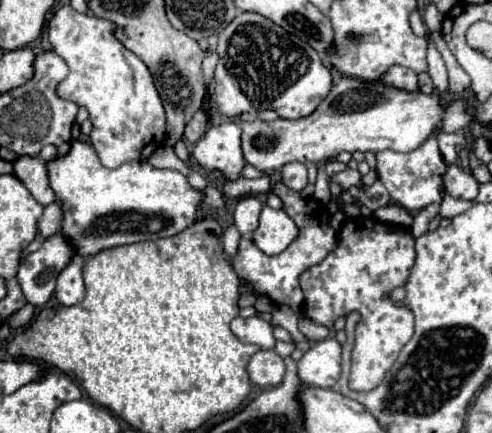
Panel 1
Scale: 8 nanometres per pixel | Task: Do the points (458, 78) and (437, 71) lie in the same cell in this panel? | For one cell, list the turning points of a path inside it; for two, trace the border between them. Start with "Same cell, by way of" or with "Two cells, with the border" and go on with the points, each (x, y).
Two cells, with the border (430, 33), (448, 70), (448, 91)

